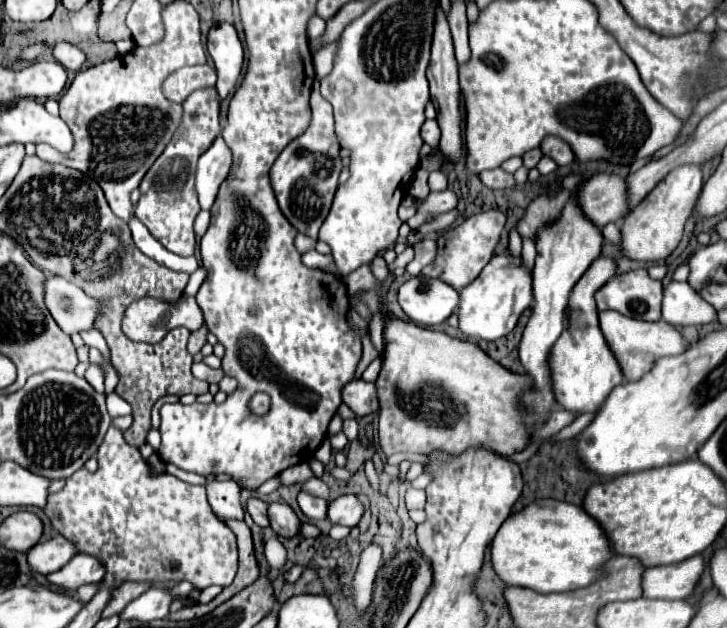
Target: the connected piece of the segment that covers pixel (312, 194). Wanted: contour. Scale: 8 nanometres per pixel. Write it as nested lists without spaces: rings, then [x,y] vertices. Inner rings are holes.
[[[314,80],[309,101],[312,111],[309,128],[285,146],[271,168],[271,186],[283,216],[297,232],[307,234],[313,240],[319,234],[321,222],[329,214],[331,200],[337,190],[337,178],[343,168],[339,158],[339,142],[333,132],[333,109],[321,96],[319,88],[319,80]]]

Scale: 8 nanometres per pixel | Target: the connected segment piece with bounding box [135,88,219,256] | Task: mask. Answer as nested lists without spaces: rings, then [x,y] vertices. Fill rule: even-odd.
[[[195,90],[183,102],[183,118],[173,136],[167,144],[163,154],[157,158],[153,168],[143,178],[139,186],[141,198],[135,206],[135,216],[149,228],[153,238],[157,238],[169,252],[179,256],[191,256],[195,252],[195,232],[193,222],[199,214],[199,202],[195,196],[195,164],[197,158],[213,144],[215,136],[219,134],[219,102],[217,90]]]

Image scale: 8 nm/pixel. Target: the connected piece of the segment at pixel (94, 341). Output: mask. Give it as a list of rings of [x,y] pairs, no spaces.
[[[91,330],[91,332],[83,332],[81,338],[85,340],[87,346],[95,346],[95,348],[103,354],[103,358],[109,360],[109,348],[107,348],[107,344],[105,344],[105,338],[103,338],[99,332],[95,332],[95,330]]]

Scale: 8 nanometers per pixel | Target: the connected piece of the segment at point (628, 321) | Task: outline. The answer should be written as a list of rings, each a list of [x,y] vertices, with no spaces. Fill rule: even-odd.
[[[607,310],[607,312],[599,314],[599,324],[601,324],[601,330],[607,338],[609,348],[615,352],[615,358],[619,360],[619,366],[623,368],[625,380],[629,380],[629,382],[641,380],[647,372],[651,372],[651,368],[655,366],[655,362],[659,358],[679,356],[687,350],[687,342],[683,340],[679,330],[673,328],[671,324],[667,324],[665,320],[643,322],[643,320],[627,318],[615,310]]]

